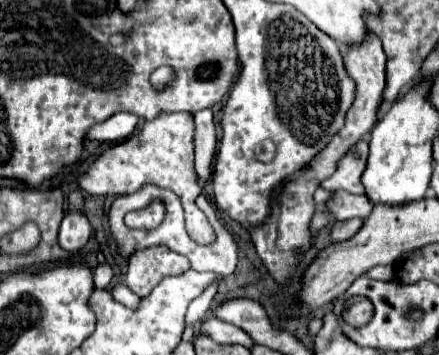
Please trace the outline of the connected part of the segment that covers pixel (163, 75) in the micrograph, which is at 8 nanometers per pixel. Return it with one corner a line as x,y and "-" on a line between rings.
160,67
160,69
156,69
154,75
152,75
152,85
154,85
156,89
160,89
160,87
164,87
164,85
168,83
168,79
172,79
172,69
170,69
170,67

